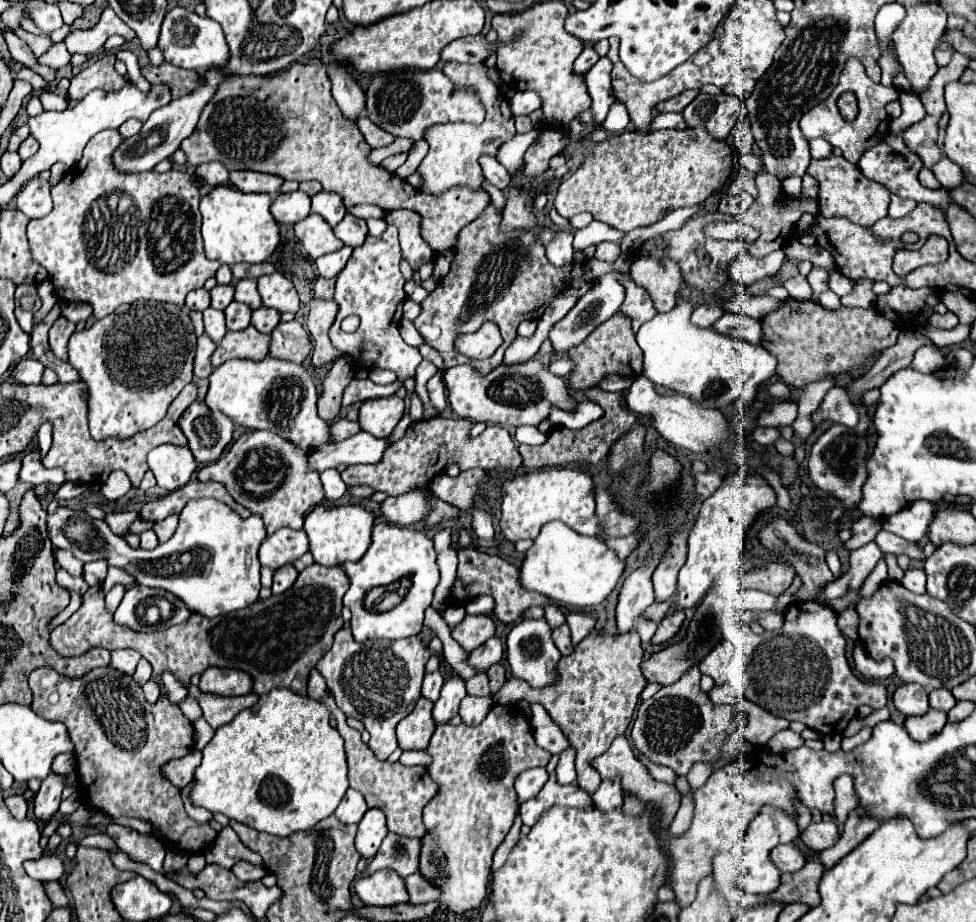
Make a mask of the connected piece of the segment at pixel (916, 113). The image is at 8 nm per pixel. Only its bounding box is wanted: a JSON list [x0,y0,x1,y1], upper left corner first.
[890,94,926,136]

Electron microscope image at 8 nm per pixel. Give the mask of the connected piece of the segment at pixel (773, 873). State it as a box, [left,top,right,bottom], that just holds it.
[734,806,800,894]

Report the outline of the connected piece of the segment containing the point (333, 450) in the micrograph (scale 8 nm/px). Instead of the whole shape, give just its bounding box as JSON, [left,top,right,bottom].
[310,432,388,472]

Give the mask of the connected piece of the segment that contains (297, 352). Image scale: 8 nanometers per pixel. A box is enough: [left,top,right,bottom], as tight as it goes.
[270,320,312,364]

